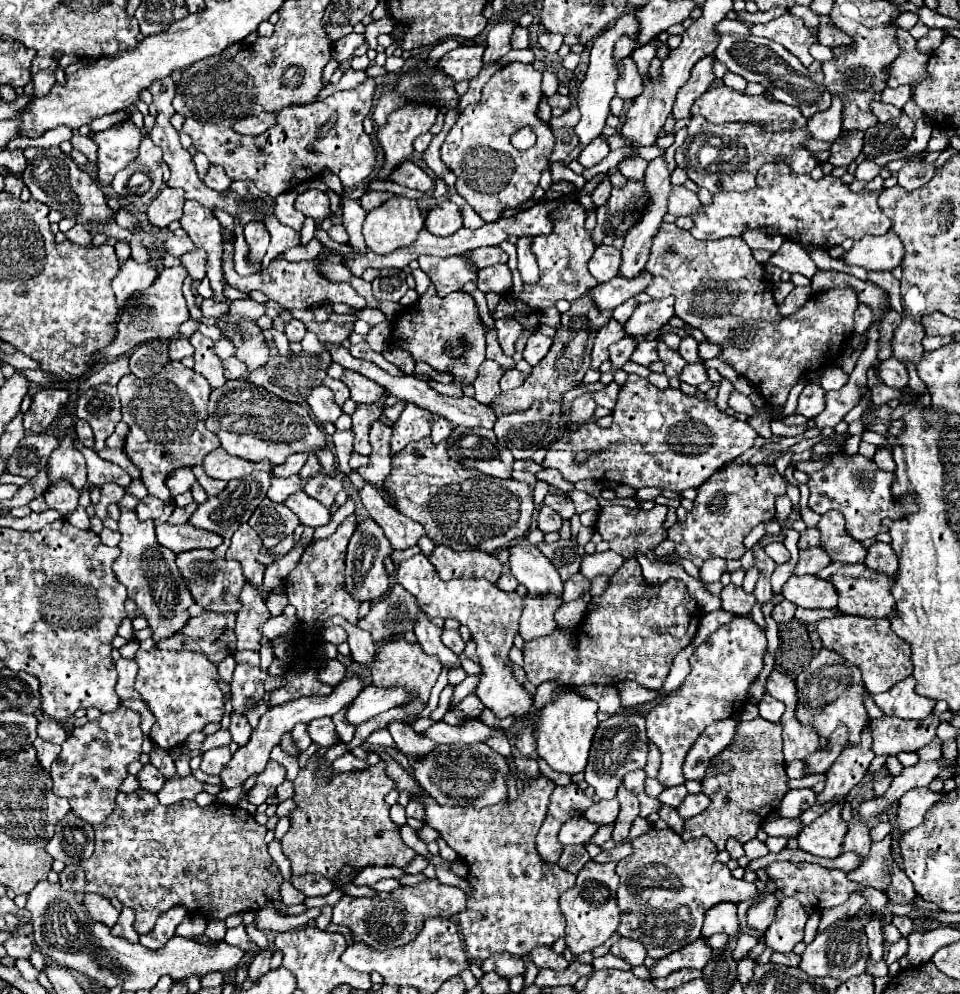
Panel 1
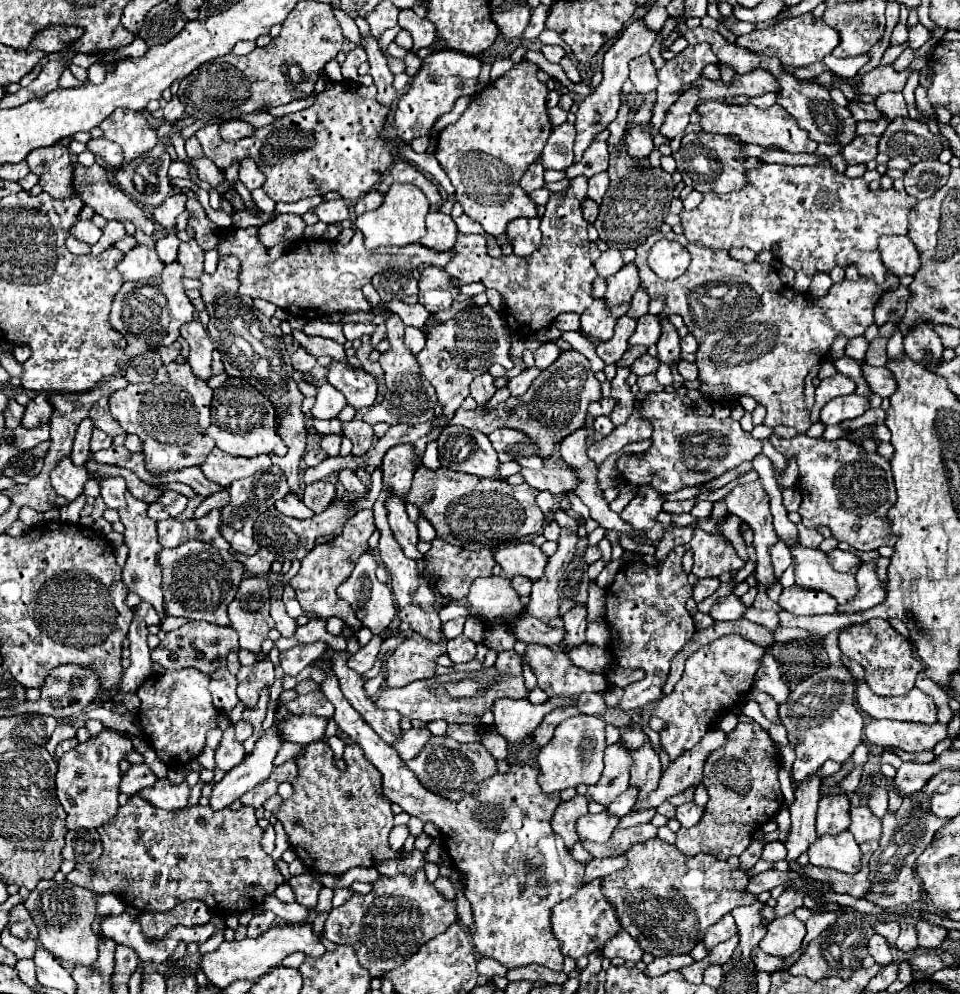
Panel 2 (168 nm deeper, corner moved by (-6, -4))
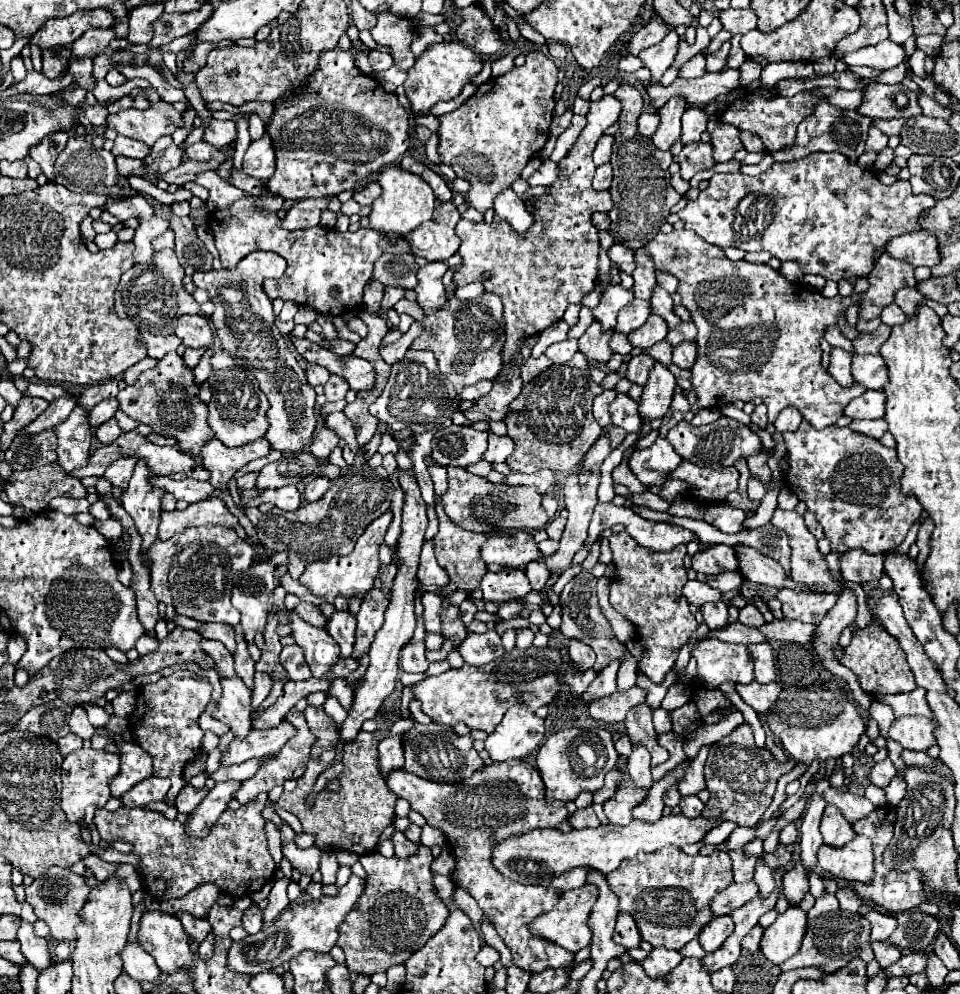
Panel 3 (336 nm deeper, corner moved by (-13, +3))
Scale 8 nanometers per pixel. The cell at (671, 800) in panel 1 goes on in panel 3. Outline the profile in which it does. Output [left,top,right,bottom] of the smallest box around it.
[679,746,711,795]

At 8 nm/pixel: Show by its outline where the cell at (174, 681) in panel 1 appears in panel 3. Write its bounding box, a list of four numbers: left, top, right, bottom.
[129,671,211,805]

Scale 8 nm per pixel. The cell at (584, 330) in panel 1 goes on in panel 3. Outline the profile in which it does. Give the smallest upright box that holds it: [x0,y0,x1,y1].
[505,353,603,473]

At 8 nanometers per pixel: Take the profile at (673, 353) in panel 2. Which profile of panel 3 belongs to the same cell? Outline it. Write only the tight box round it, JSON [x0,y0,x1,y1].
[649,285,681,327]

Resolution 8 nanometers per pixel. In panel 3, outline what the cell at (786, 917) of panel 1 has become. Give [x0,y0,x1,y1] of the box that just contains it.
[759,907,807,965]

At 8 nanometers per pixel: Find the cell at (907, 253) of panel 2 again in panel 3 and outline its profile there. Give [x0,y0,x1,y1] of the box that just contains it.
[887,231,939,267]

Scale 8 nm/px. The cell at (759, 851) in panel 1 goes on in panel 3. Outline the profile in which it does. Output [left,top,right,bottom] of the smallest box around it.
[781,823,799,847]

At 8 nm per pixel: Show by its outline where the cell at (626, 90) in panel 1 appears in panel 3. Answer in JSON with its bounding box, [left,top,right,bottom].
[639,31,679,83]

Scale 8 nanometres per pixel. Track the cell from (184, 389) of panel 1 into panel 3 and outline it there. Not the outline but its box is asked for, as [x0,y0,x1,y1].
[117,351,215,455]

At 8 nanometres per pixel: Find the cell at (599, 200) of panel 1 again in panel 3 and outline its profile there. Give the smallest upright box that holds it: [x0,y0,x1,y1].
[593,163,613,191]

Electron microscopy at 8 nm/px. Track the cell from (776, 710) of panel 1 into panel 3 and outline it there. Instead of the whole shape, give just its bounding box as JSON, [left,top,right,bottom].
[735,683,781,715]

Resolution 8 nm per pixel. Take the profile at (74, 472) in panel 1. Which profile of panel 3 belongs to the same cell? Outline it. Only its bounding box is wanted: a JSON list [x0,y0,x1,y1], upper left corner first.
[89,399,119,429]

